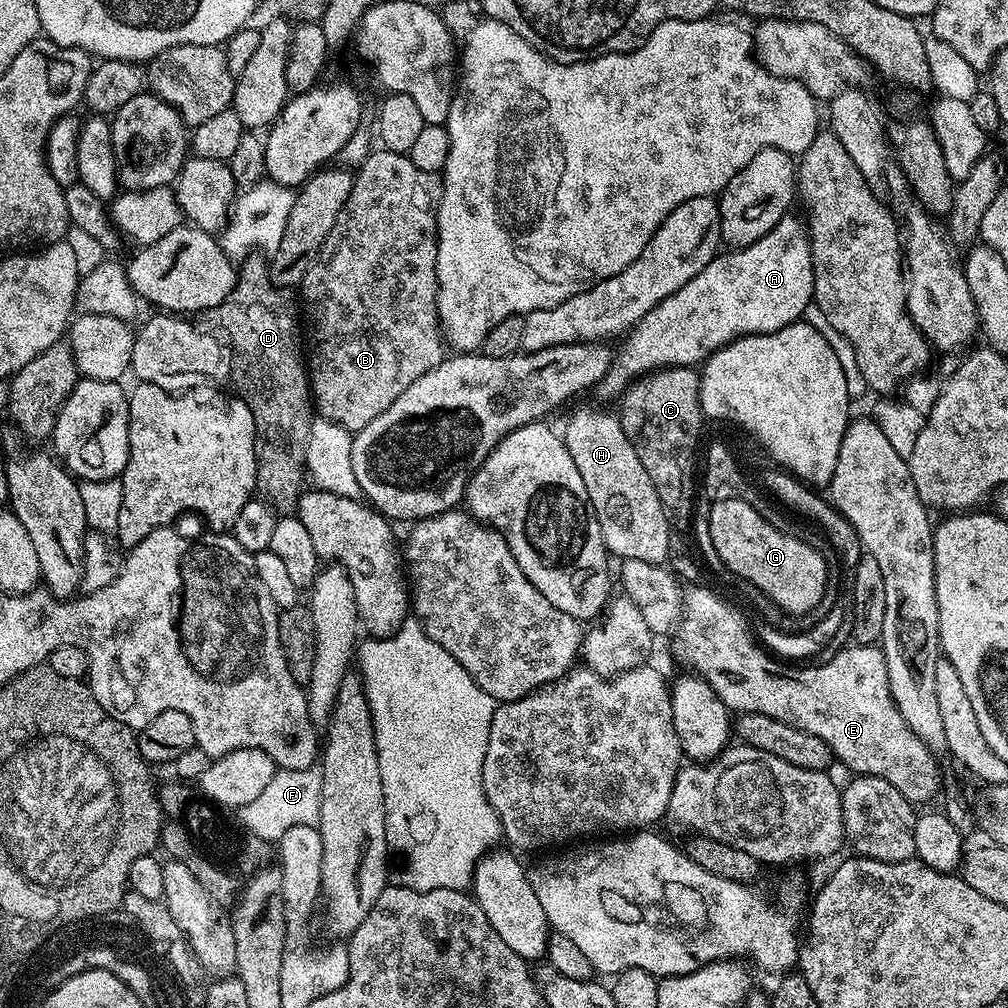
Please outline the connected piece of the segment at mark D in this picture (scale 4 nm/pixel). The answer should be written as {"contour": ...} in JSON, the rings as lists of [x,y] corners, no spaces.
{"contour":[[[253,254],[248,257],[239,265],[236,274],[236,285],[230,290],[226,304],[227,307],[236,308],[236,312],[224,312],[225,310],[217,310],[214,308],[207,308],[206,311],[199,313],[198,324],[201,329],[204,330],[216,330],[212,328],[221,328],[222,331],[228,335],[227,343],[230,345],[230,380],[231,383],[236,383],[239,389],[238,395],[240,399],[246,402],[246,406],[250,406],[250,414],[254,414],[254,426],[256,427],[256,492],[257,495],[267,501],[273,509],[275,509],[277,515],[292,516],[295,515],[298,507],[298,501],[305,491],[306,485],[306,465],[308,459],[306,458],[306,450],[308,449],[308,443],[310,442],[310,426],[314,419],[314,401],[312,399],[312,385],[308,379],[308,369],[306,367],[306,356],[302,351],[300,352],[300,320],[296,317],[296,308],[298,312],[298,300],[295,295],[287,288],[279,288],[278,285],[272,281],[270,274],[268,273],[268,264],[265,257],[260,254]]]}

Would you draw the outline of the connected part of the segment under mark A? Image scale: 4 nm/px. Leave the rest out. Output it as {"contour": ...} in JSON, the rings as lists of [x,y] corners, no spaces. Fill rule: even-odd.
{"contour":[[[795,214],[783,216],[758,242],[745,248],[725,251],[710,260],[696,277],[674,290],[654,310],[650,310],[623,337],[624,345],[613,355],[612,365],[598,383],[598,391],[604,396],[619,397],[634,380],[654,372],[658,368],[686,368],[703,365],[704,361],[719,348],[725,348],[739,336],[761,336],[782,330],[797,323],[803,317],[806,306],[813,303],[814,266],[812,265],[812,242],[808,238],[806,224]]]}

